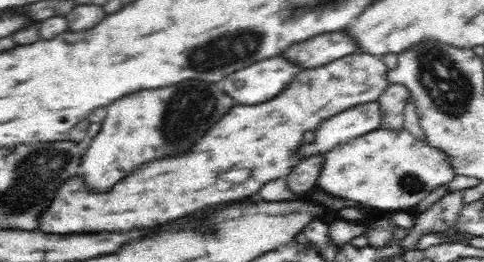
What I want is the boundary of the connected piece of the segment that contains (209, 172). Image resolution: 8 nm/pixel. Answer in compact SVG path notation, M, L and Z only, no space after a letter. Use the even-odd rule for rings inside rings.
M367 53L343 57L333 61L331 65L323 67L307 68L296 81L283 89L277 97L258 105L237 104L227 113L221 121L217 122L199 141L191 147L191 151L171 157L161 157L147 161L147 165L139 165L139 169L133 169L119 185L113 185L107 189L107 193L97 193L95 189L89 189L87 181L83 181L81 175L71 177L69 181L63 181L63 185L55 191L51 205L39 215L39 229L45 233L129 233L137 229L149 229L173 219L181 219L189 213L201 211L211 205L221 205L229 201L238 201L249 197L256 197L259 190L269 181L284 178L303 159L296 155L298 145L303 143L305 131L317 129L323 120L327 120L347 109L356 107L357 104L367 104L378 101L380 95L389 87L386 75L387 67L381 63L377 56L371 57ZM243 169L249 173L247 181L241 185L233 185L225 179L221 179L221 173Z

